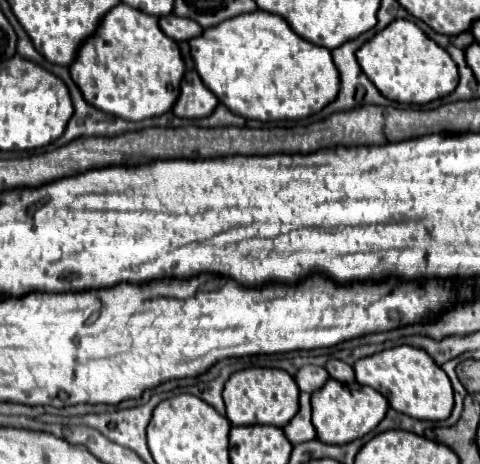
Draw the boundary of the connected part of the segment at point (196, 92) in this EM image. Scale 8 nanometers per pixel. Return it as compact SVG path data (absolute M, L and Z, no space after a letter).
M192 70L182 78L180 96L172 112L178 118L206 118L216 108L216 104L216 96L204 84L200 84L200 76Z

